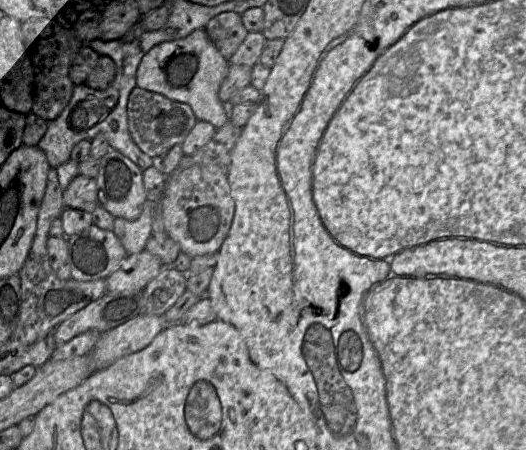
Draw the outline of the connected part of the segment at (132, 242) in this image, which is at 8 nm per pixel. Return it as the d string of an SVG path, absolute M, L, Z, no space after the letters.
M147 198L142 212L136 220L130 221L122 217L114 218L113 231L129 255L139 253L145 249L152 230L155 206L156 203Z

